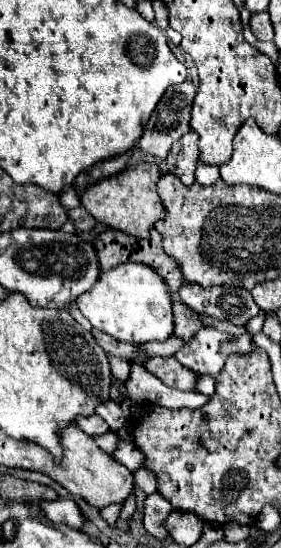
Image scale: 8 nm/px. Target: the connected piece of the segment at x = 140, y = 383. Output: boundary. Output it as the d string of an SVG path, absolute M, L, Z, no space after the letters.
M135 363L131 365L131 377L129 381L125 381L125 385L127 385L129 397L145 405L161 405L167 409L181 409L181 407L199 409L209 401L209 397L201 393L181 391L165 385L155 375L151 375L149 371L143 371L143 367Z

